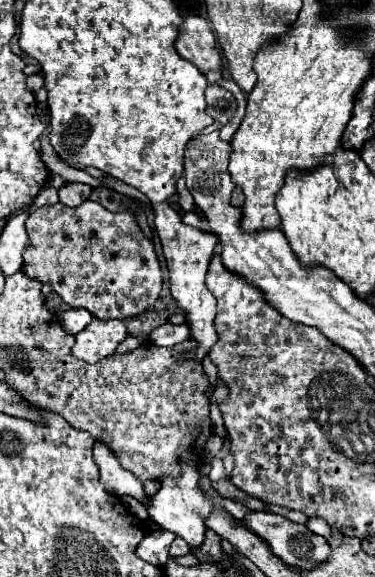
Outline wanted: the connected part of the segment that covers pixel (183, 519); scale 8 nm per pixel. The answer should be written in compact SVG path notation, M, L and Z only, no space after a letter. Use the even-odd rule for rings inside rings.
M179 460L179 466L181 466L181 472L177 478L165 476L161 480L161 490L151 498L151 506L147 510L149 510L149 516L153 522L157 522L161 528L181 536L189 544L191 550L197 550L205 540L205 530L207 530L205 520L209 518L211 510L223 508L229 514L233 514L233 518L237 518L237 520L243 520L247 512L245 512L243 504L235 504L233 500L207 496L205 490L199 486L199 472L189 460Z

